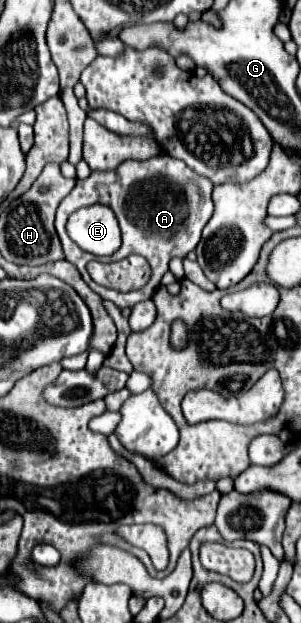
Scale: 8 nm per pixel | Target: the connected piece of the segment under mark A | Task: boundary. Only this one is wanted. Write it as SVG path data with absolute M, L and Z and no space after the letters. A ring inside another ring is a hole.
M163 153L159 157L151 157L147 161L133 161L133 159L123 161L117 169L111 169L111 171L93 171L85 181L77 179L73 191L61 201L61 205L57 209L55 227L57 227L57 235L61 239L61 245L63 245L65 259L79 269L85 283L97 295L101 295L107 301L113 301L119 309L133 307L135 303L147 301L153 297L153 293L157 291L157 287L161 283L161 277L167 273L169 261L173 257L185 257L189 251L193 251L197 247L197 243L201 239L201 231L213 215L211 191L213 191L213 183L207 177L197 175L183 161L173 159L167 153ZM91 203L109 205L119 219L121 233L123 233L121 249L111 257L103 257L103 261L113 263L113 261L125 259L131 253L143 255L151 265L151 279L149 279L147 287L143 287L139 291L131 291L131 293L121 293L121 291L109 291L107 287L93 285L93 279L89 277L85 265L89 261L93 261L95 255L89 255L87 251L73 245L65 233L67 217L73 211L77 211L79 207L87 207Z

